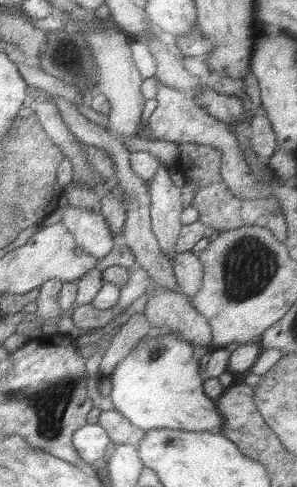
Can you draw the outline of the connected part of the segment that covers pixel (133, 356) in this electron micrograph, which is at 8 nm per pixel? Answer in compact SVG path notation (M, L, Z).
M150 333L148 337L154 339L140 339L136 347L116 363L112 375L110 375L110 399L114 405L114 411L122 415L130 425L144 429L146 433L152 429L178 429L178 431L218 431L222 425L222 417L218 415L216 401L212 401L204 393L204 377L198 371L200 361L196 361L194 347L186 341L178 339L176 335L160 335Z

